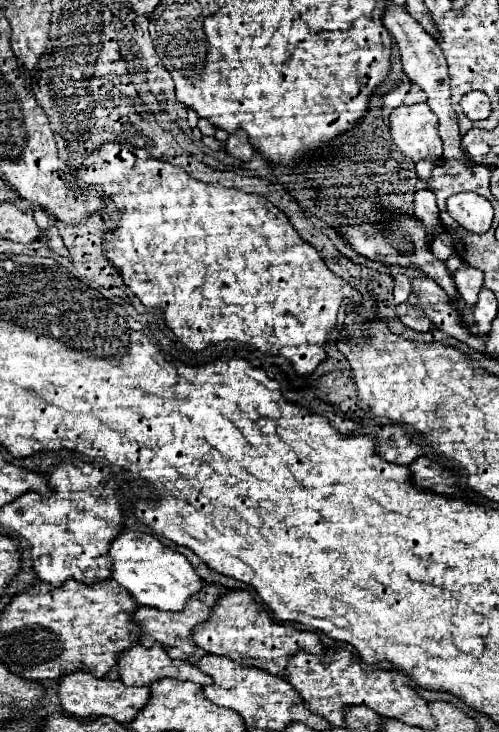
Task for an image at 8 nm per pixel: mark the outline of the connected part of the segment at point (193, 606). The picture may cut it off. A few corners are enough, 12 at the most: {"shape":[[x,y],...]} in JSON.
{"shape":[[188,599],[184,611],[140,607],[140,643],[154,641],[172,659],[196,653],[194,627],[210,617],[210,607]]}

